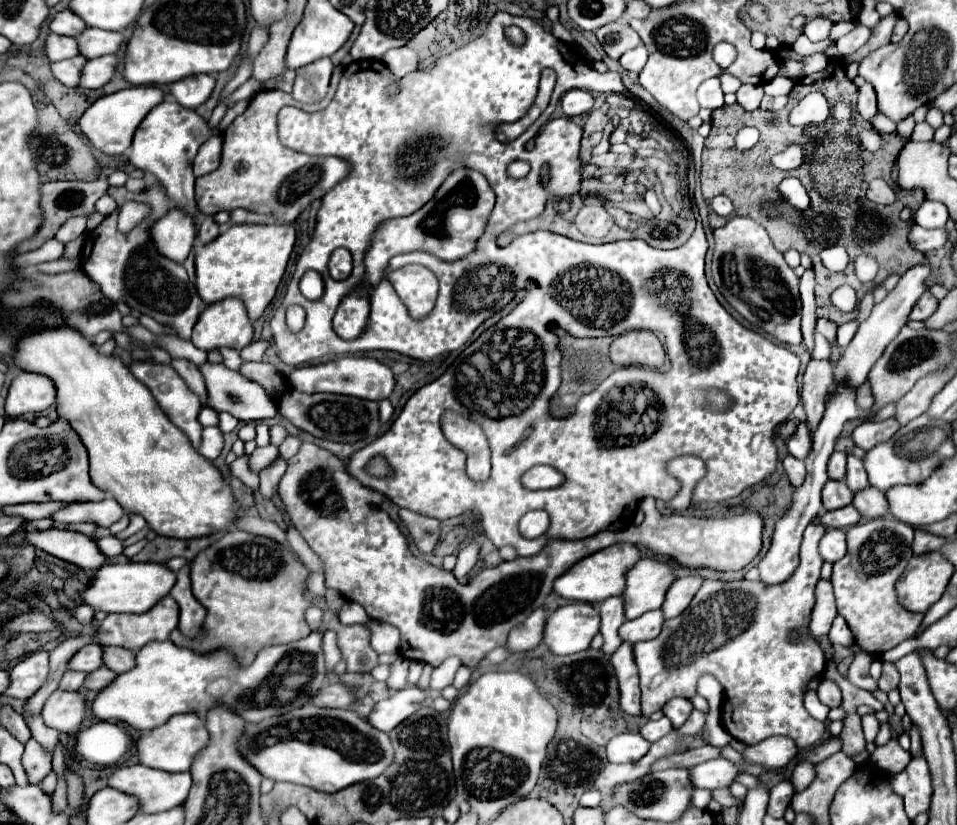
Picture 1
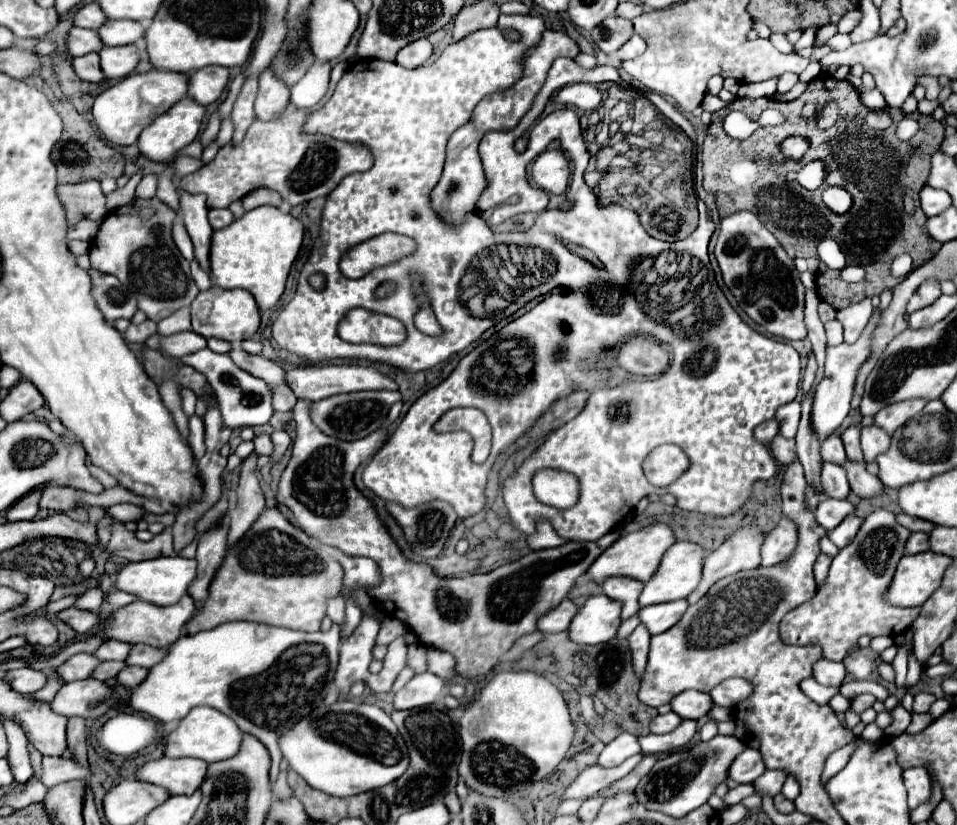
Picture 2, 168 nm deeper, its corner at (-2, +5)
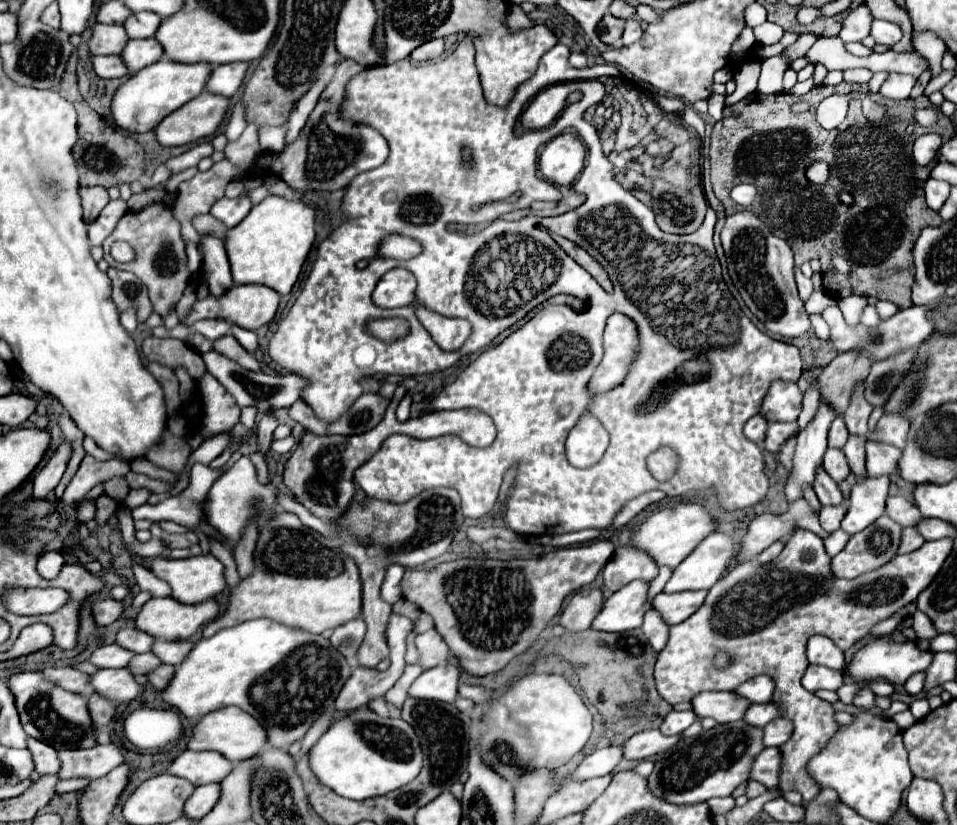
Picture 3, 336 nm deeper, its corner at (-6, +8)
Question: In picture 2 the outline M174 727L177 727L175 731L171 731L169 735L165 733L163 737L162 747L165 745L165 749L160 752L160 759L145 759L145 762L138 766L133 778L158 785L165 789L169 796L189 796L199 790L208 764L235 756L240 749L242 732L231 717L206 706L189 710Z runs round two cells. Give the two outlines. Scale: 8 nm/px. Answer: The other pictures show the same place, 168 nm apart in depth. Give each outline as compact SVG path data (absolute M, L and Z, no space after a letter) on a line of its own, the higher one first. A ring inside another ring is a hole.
M206 706L195 707L189 710L189 713L181 718L180 722L175 723L174 727L177 727L175 731L171 731L169 735L165 733L163 737L162 747L165 745L165 749L160 753L164 757L201 759L210 764L215 761L222 761L222 759L230 759L230 757L235 756L238 749L240 749L242 741L241 729L239 729L231 717L224 715L224 713L217 711L217 709Z
M167 758L145 762L138 766L133 778L165 789L169 796L189 796L206 776L208 763L194 758Z

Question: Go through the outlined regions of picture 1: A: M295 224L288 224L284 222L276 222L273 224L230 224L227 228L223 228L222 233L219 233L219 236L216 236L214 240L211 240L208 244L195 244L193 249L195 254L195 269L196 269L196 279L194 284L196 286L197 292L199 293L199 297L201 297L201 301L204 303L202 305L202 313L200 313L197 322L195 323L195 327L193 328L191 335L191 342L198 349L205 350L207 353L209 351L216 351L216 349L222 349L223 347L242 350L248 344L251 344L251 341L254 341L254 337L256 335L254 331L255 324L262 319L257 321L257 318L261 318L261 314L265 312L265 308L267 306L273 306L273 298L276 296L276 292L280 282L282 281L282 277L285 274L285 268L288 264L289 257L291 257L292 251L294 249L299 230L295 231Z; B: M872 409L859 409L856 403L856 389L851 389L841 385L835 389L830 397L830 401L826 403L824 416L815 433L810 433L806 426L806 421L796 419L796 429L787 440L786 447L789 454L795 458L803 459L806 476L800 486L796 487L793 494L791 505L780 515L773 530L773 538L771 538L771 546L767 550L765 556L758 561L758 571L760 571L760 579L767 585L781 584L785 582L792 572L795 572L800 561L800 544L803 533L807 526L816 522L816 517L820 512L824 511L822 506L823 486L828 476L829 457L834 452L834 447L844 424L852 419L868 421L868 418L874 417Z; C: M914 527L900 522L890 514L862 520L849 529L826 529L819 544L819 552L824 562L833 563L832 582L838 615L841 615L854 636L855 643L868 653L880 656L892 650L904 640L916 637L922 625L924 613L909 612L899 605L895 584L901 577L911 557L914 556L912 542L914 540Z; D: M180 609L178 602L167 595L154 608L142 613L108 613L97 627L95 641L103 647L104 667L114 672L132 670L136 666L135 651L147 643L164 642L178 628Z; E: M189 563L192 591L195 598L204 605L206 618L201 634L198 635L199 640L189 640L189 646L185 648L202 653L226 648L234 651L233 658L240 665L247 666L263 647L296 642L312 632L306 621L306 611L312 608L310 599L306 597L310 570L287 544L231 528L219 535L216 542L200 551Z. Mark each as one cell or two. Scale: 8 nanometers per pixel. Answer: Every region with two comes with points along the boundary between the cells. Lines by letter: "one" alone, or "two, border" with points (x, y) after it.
A: two, border (204, 305), (222, 300), (227, 296), (237, 297), (243, 302), (248, 317), (254, 322)
B: two, border (812, 433), (811, 445), (804, 459)
C: two, border (846, 529), (846, 551), (833, 563)
D: two, border (103, 647), (106, 645), (116, 645), (130, 648), (134, 651)
E: one

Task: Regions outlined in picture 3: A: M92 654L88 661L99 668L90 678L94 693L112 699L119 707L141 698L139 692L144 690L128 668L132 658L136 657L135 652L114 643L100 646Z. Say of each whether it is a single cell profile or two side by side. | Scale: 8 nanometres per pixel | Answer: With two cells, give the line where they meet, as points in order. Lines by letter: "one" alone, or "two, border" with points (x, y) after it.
A: two, border (127, 667), (113, 667), (99, 669)

